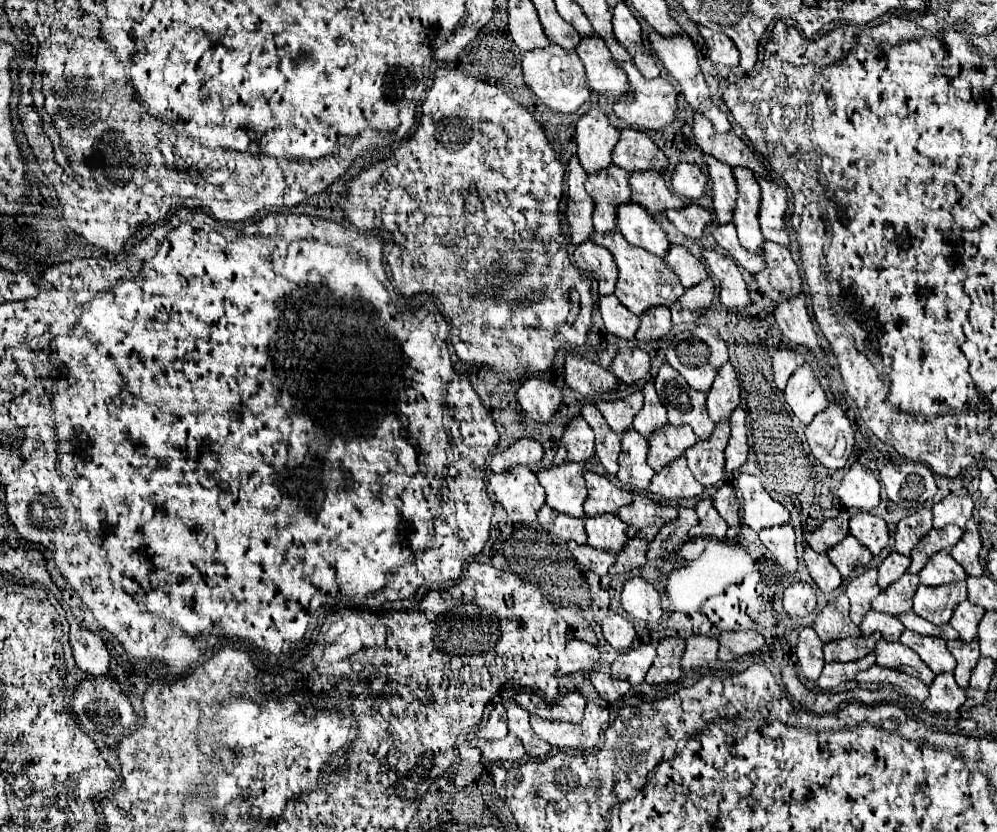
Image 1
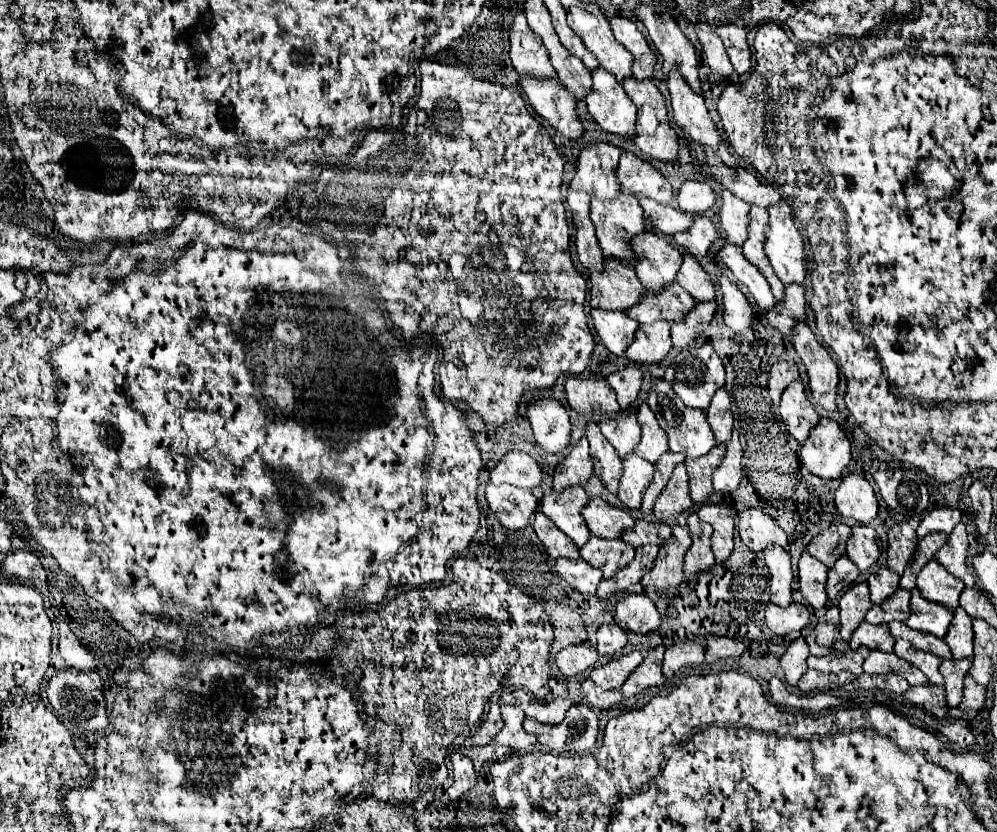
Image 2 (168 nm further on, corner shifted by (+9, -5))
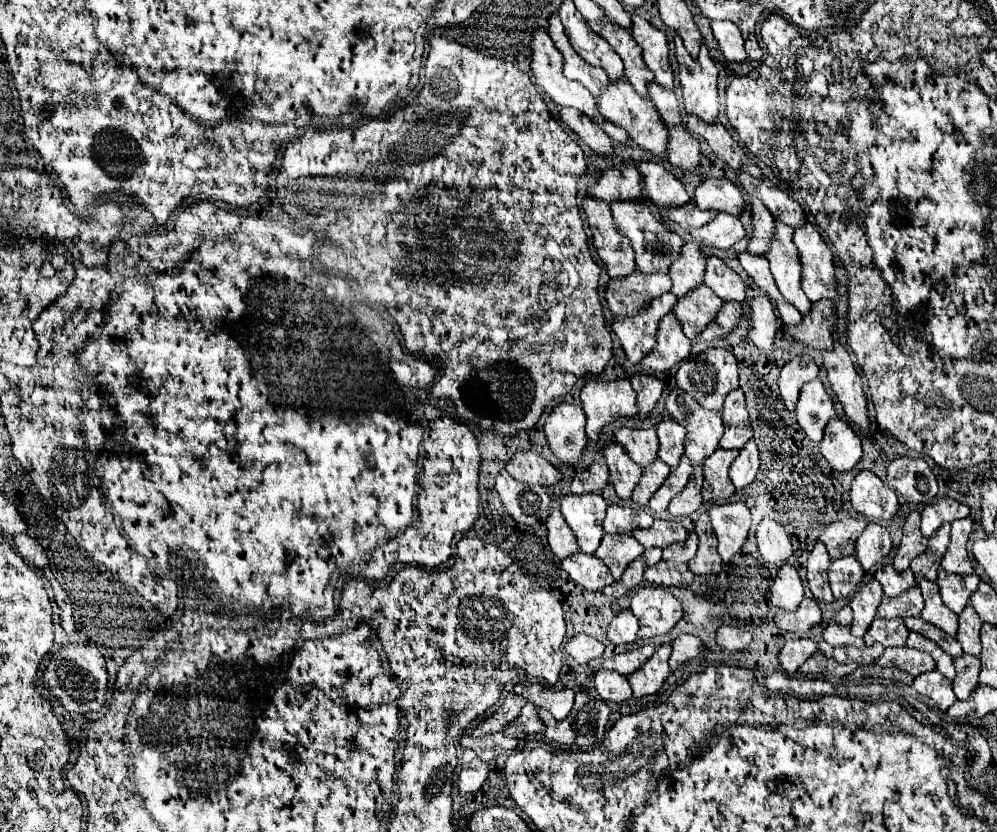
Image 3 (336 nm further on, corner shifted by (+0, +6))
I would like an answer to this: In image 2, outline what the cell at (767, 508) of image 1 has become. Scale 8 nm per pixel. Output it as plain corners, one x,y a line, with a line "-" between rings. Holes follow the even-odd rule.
746,508
740,514
738,532
742,542
754,552
760,552
770,544
780,544
784,548
788,546
788,536
778,522
764,512
756,512
754,508

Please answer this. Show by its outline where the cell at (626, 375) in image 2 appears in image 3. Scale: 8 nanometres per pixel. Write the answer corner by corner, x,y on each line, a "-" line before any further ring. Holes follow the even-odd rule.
637,375
631,379
631,385
637,393
639,413
643,419
647,419
663,393
663,381
659,381
657,377
649,377
649,375

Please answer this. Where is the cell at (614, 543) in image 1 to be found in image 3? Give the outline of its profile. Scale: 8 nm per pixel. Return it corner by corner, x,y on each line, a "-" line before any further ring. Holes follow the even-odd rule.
605,535
595,555
609,567
613,579
619,581
625,567
637,557
641,557
643,551
645,547
639,545
639,541
633,535

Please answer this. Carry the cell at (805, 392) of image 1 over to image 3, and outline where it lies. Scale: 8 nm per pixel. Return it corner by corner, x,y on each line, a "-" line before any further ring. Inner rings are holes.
819,379
805,383
797,403
797,423
811,441
821,441
825,425
837,417
833,399

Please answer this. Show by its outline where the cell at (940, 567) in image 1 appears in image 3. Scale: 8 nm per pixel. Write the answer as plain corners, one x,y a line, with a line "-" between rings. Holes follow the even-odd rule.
943,569
939,571
939,579
937,579
937,585
943,595
943,603
957,615
965,609
965,605
969,603
969,597
977,591
979,583
981,583
981,579
977,573
949,575

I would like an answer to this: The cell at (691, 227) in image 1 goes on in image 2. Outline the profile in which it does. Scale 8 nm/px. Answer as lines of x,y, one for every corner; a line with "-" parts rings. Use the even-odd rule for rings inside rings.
696,216
694,224
688,232
678,232
674,234
674,242
686,250
688,254
702,258
708,254
708,250
712,248
712,244
720,238
718,228
712,224
710,218
706,216

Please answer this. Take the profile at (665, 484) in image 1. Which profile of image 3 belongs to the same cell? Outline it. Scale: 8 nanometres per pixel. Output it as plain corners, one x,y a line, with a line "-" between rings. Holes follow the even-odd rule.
701,465
695,467
685,491
681,491
671,503
669,503
669,513
673,517
687,517
695,513
703,505
701,497
701,487
703,487
703,469

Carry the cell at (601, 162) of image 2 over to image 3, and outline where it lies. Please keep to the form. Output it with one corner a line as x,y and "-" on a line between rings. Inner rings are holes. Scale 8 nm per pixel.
625,163
621,165
619,171
615,169
605,171
599,177
599,181
593,187
589,187
589,195
609,205
613,201
637,201
643,199
639,181
641,181
639,171
631,163

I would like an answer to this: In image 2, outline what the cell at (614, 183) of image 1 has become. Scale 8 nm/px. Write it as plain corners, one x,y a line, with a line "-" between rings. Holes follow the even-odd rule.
620,194
618,200
596,200
596,196
592,196
590,218
594,222
596,238
598,238
598,244
604,252
604,256
612,256
612,258
632,266
634,264
634,252
630,250
630,240
632,240
632,236
646,232
644,214
642,214
642,208
640,208
636,196

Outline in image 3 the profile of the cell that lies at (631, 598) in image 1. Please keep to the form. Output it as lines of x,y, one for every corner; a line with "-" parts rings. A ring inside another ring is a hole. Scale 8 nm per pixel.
641,587
631,599
631,611
641,621
641,637
655,637
669,633
677,621
683,617
681,603
661,587
-
651,609
659,611
659,619
655,623
645,623
645,613

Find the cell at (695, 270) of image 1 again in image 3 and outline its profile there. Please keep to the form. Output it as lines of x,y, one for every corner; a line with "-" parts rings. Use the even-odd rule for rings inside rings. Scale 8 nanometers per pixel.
709,257
707,259
705,285
711,287
723,301
735,301
735,303
745,303
747,301
747,285
719,257

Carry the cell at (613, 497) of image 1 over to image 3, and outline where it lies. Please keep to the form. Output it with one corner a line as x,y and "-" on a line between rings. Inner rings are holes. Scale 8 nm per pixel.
609,505
607,517
603,521
603,531
609,535
623,535
635,529
649,529
653,517
645,509
629,509
621,505

